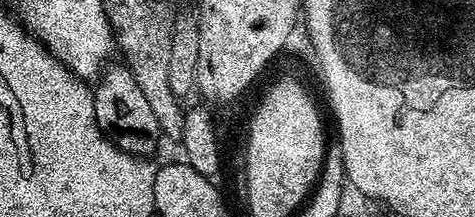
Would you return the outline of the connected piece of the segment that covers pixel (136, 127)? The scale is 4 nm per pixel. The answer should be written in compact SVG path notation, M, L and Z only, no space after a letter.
M125 64L112 66L110 65L104 71L103 77L96 83L98 86L95 86L93 90L95 120L101 131L105 133L106 138L114 142L123 152L148 159L153 156L149 154L156 152L157 141L162 141L163 138L159 122L155 120L150 103L143 96L142 89L135 82L135 76L132 75L128 67Z

